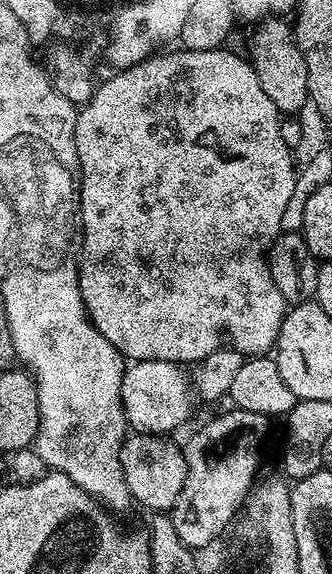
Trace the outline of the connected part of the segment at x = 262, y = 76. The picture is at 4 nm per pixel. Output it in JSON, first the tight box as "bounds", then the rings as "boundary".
{"bounds":[251,19,309,115],"boundary":[[[265,19],[257,27],[257,34],[253,37],[251,64],[259,75],[259,84],[278,113],[297,115],[309,101],[309,76],[305,56],[297,45],[297,38],[293,36],[290,22],[285,22],[285,19]]]}

